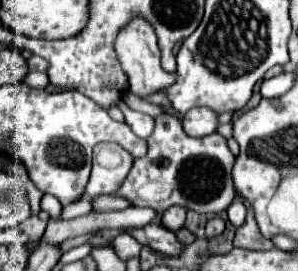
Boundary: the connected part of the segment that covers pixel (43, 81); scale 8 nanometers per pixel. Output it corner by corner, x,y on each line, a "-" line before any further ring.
31,71
27,75
25,83
29,83
31,87
47,87
49,85
49,75
47,73
39,73
39,71

